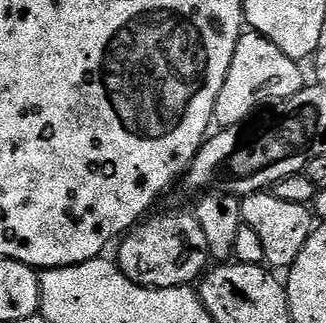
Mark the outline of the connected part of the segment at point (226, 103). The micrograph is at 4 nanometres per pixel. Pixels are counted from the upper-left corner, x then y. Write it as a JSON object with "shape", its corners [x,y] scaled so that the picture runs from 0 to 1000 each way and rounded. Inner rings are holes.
{"shape":[[[782,99],[739,102],[730,136],[718,149],[718,186],[706,186],[706,223],[693,223],[693,260],[681,260],[681,285],[669,285],[656,356],[660,387],[675,396],[727,390],[733,378],[758,378],[761,362],[788,350],[801,331],[819,334],[837,316],[862,316],[902,297],[939,263],[939,245],[920,214],[926,214],[923,195],[877,173],[877,161],[856,155],[837,130],[816,124],[804,108]]]}

